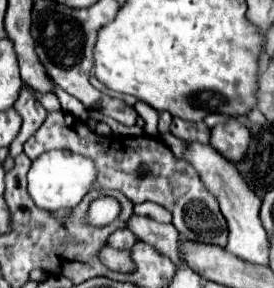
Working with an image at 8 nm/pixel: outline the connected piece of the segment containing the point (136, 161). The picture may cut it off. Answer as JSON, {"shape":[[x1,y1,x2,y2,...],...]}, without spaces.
{"shape":[[53,111,37,129,31,141,23,145,27,157,37,159,43,151,69,149,83,157,91,157,99,169,99,177,91,189,117,189,133,203,153,201,167,207,173,213,173,225,179,235,199,243,227,245,227,223,219,211,219,203,201,183,197,171,183,159,175,159,171,149,157,137,121,137,121,135,97,135,85,127,83,121,65,113]]}

